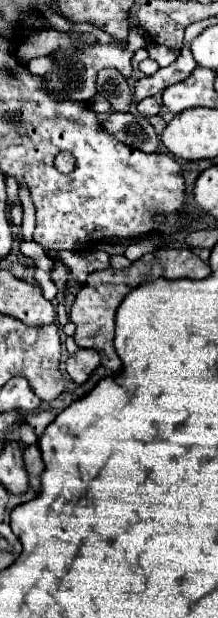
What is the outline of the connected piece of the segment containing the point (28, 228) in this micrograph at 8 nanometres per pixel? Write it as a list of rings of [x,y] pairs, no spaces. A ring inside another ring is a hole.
[[[20,187],[20,201],[24,207],[24,221],[22,221],[22,237],[24,241],[34,241],[34,229],[36,229],[36,219],[34,219],[34,205],[32,199],[26,191],[26,187]]]

